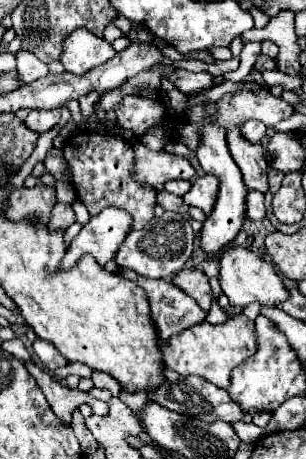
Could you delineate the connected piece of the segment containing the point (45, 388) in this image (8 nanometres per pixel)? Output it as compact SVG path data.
M25 361L25 367L31 375L35 375L35 381L37 385L41 387L41 391L45 393L53 413L57 415L57 419L60 420L65 426L70 426L72 421L73 409L77 409L81 403L89 403L93 411L97 411L99 415L107 415L109 413L109 407L107 403L103 401L97 401L93 397L89 397L87 393L75 389L75 391L67 391L67 387L63 387L61 383L53 381L49 373L45 373L43 369L39 369L33 361Z

